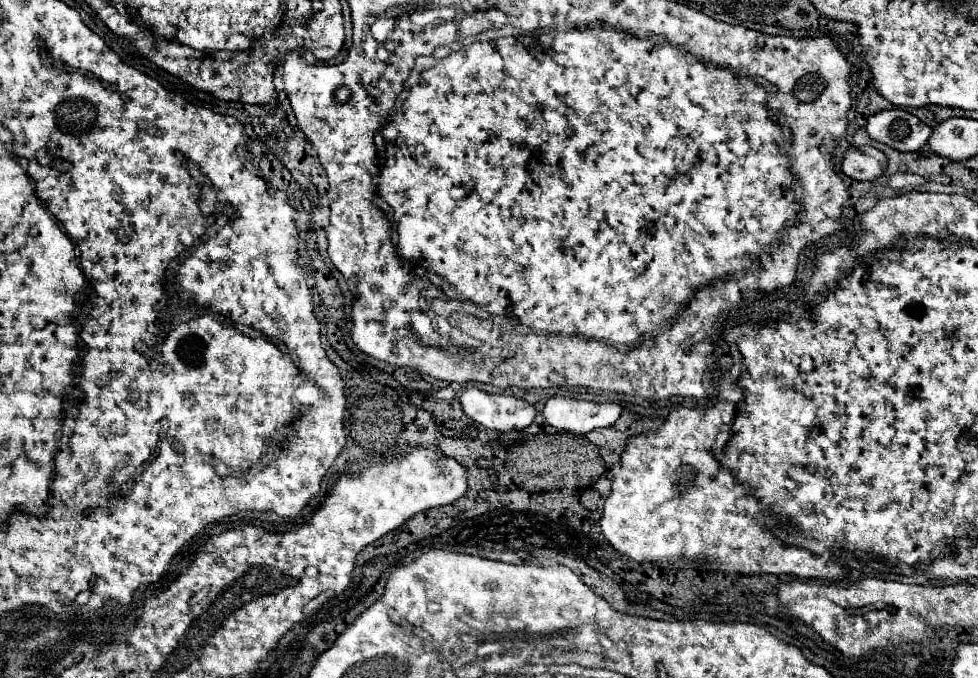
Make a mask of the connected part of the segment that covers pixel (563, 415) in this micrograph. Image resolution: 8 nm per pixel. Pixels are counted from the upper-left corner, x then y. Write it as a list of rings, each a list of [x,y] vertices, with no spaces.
[[[550,397],[542,409],[544,419],[568,433],[586,435],[598,427],[610,427],[620,417],[622,407],[616,403],[592,403],[570,397]]]

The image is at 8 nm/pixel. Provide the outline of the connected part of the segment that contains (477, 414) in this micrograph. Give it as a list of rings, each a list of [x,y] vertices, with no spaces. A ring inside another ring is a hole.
[[[468,387],[460,393],[460,403],[464,413],[476,425],[502,433],[512,429],[526,429],[536,417],[536,409],[524,399],[486,393],[474,387]]]

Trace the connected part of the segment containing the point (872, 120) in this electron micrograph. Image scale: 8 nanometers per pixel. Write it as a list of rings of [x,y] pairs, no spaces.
[[[904,109],[878,111],[870,115],[866,131],[872,139],[886,143],[902,153],[918,151],[932,135],[932,127]]]

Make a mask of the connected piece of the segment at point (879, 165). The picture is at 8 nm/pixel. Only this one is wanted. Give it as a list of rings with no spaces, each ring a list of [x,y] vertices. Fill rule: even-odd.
[[[876,147],[848,149],[842,161],[842,171],[856,181],[874,181],[886,169],[888,159]]]

